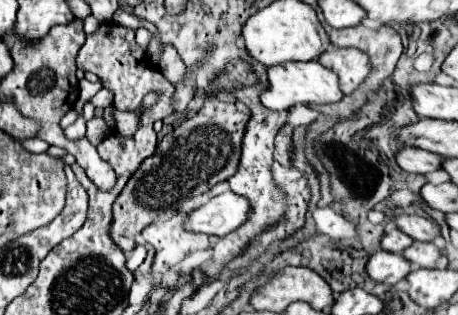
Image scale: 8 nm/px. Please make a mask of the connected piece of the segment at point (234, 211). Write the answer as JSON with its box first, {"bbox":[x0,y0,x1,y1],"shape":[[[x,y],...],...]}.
{"bbox":[184,192,250,236],"shape":[[[224,192],[210,198],[200,208],[188,212],[184,218],[184,230],[224,236],[246,220],[248,208],[250,206],[246,198],[234,192]]]}

